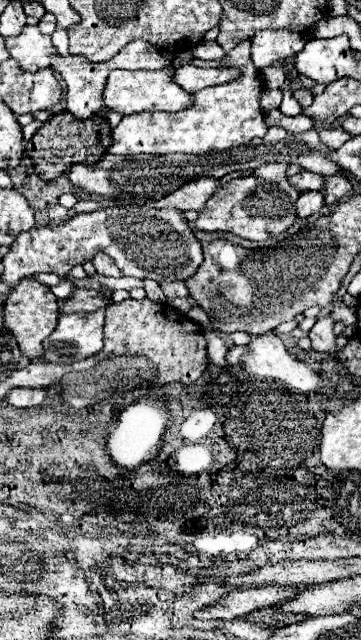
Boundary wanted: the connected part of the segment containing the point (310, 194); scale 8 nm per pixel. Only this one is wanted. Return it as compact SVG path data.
M304 191L296 201L296 215L310 217L314 213L320 213L322 207L324 207L324 195L320 191Z

